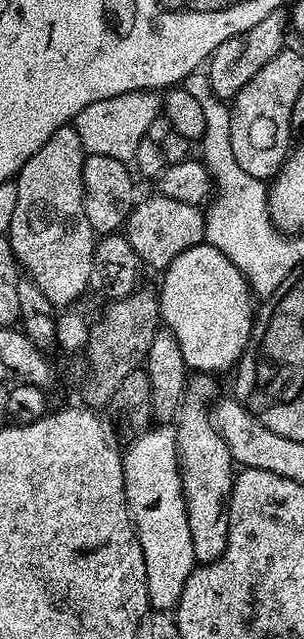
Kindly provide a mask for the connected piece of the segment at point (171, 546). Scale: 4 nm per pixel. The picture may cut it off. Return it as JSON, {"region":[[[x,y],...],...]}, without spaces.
{"region":[[[154,426],[131,440],[134,441],[130,449],[122,452],[126,505],[130,508],[130,518],[138,531],[138,541],[144,554],[146,577],[150,583],[150,607],[159,612],[170,612],[177,609],[184,584],[196,567],[192,554],[192,530],[188,528],[188,510],[182,493],[182,471],[178,465],[178,433],[170,426]]]}

